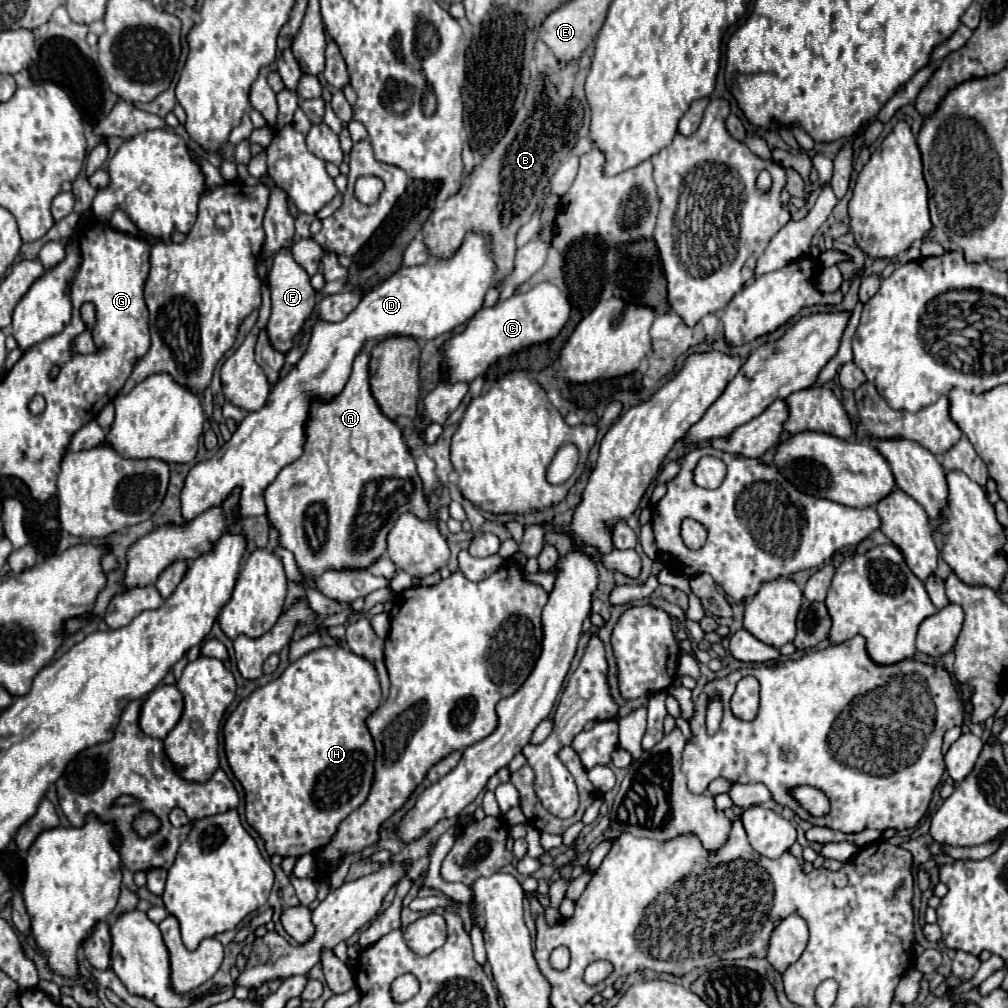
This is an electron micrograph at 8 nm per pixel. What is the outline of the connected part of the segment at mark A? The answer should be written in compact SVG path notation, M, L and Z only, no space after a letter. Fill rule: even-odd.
M361 352L355 362L353 362L353 372L343 388L343 392L333 398L331 402L327 404L313 404L311 406L311 418L309 418L309 424L307 424L307 444L305 444L305 450L303 450L303 456L297 458L293 464L285 466L277 478L267 486L265 490L265 504L267 504L267 518L269 518L269 526L275 528L279 532L279 544L287 550L293 552L295 556L295 562L297 562L297 568L301 570L301 574L305 578L319 578L319 574L327 572L327 570L365 570L369 568L373 562L377 562L383 554L385 554L385 548L387 548L387 534L391 532L391 526L395 526L397 518L403 514L403 512L411 512L415 514L417 518L427 518L429 516L429 506L427 506L427 498L423 494L423 484L421 484L421 478L415 470L415 460L405 444L405 438L403 438L403 432L401 428L391 422L377 406L377 402L373 400L371 392L369 392L369 382L367 382L367 362L369 362L369 356L365 352Z

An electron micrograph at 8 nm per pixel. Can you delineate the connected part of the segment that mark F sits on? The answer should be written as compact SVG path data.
M285 246L279 250L273 258L273 266L269 270L269 284L271 284L271 318L267 322L267 334L273 344L273 348L287 352L293 348L293 338L301 332L303 322L311 314L315 306L315 290L309 282L309 274L295 262L291 254L291 246Z

